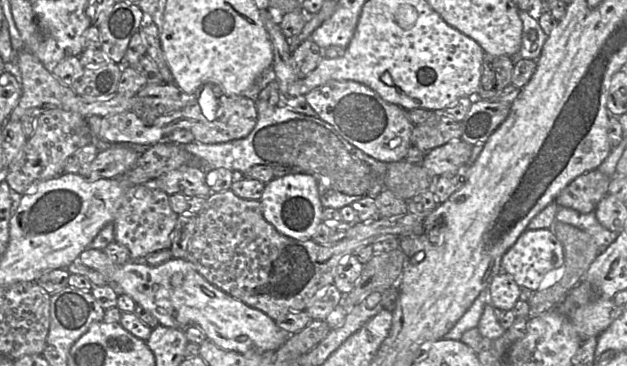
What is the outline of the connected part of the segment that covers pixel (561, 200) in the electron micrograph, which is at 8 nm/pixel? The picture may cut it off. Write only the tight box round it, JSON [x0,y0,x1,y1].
[556,169,611,213]

